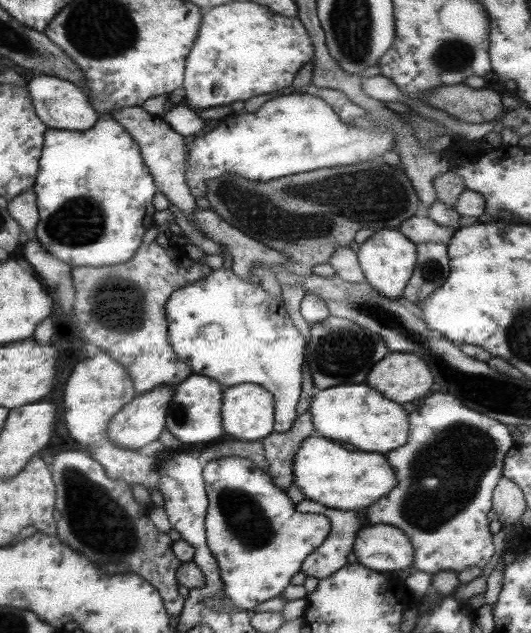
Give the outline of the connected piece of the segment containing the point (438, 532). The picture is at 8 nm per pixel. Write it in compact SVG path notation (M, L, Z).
M446 391L427 397L423 407L411 413L409 443L403 445L403 449L387 453L391 465L395 465L395 473L399 473L399 489L395 489L391 497L383 497L383 501L379 499L365 510L370 525L383 523L405 529L415 549L414 571L433 575L447 570L460 572L473 566L484 569L495 555L487 513L491 511L491 495L494 495L504 473L507 452L515 444L512 432L505 422L471 410Z

